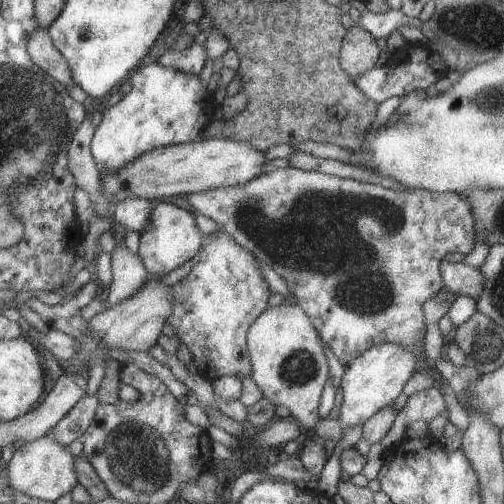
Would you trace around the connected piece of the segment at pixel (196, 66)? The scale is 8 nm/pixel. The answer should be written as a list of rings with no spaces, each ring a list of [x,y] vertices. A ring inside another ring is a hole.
[[[192,43],[189,48],[184,48],[184,50],[169,48],[158,61],[172,69],[199,75],[207,58],[204,44]]]

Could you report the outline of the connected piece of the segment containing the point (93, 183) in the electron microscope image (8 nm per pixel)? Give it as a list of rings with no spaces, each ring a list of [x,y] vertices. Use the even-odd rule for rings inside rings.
[[[86,118],[81,124],[81,128],[74,135],[73,143],[69,152],[71,169],[77,186],[88,192],[92,202],[96,207],[97,218],[94,221],[111,215],[113,219],[113,206],[101,191],[101,170],[91,153],[91,140],[95,133],[95,126],[90,119]]]

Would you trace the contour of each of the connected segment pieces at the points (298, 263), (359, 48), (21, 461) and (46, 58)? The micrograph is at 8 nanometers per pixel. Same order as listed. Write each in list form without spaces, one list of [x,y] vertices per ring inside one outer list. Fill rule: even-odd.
[[[289,166],[268,173],[260,173],[257,177],[251,178],[241,185],[220,187],[189,194],[188,200],[194,206],[195,213],[203,214],[215,220],[238,243],[238,246],[248,250],[250,254],[257,258],[258,262],[267,264],[277,275],[287,281],[293,301],[305,310],[321,339],[330,348],[332,354],[338,358],[345,370],[359,354],[366,352],[371,346],[382,343],[396,343],[412,349],[417,355],[421,356],[421,359],[425,360],[425,363],[429,364],[427,368],[433,368],[433,372],[438,371],[424,351],[426,323],[424,323],[422,304],[426,300],[433,298],[445,286],[440,270],[440,263],[445,256],[450,253],[466,255],[474,250],[475,214],[471,204],[464,196],[449,192],[437,193],[426,189],[401,188],[397,191],[382,187],[382,185],[355,179],[345,179],[318,171],[301,171]]]
[[[353,26],[346,31],[341,44],[342,68],[354,80],[374,67],[380,51],[377,39],[368,30]]]
[[[46,435],[35,441],[27,441],[16,450],[7,470],[15,489],[45,501],[56,502],[64,494],[74,492],[74,486],[79,483],[74,463],[75,456],[69,446],[63,445],[56,436]]]
[[[42,26],[31,36],[29,51],[36,64],[47,70],[54,78],[57,78],[66,86],[74,86],[74,73],[72,65],[66,55],[55,43],[50,30]]]

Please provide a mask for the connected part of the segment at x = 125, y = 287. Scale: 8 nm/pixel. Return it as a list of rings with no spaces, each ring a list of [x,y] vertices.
[[[119,243],[111,254],[113,281],[105,303],[114,306],[131,297],[148,281],[148,271],[138,254],[130,252],[125,243]]]

